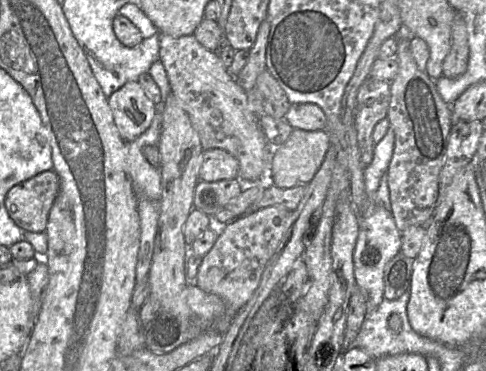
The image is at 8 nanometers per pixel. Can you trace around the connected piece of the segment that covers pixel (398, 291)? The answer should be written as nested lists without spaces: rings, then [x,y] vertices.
[[[399,252],[384,269],[384,298],[396,300],[406,291],[410,292],[413,259]]]

